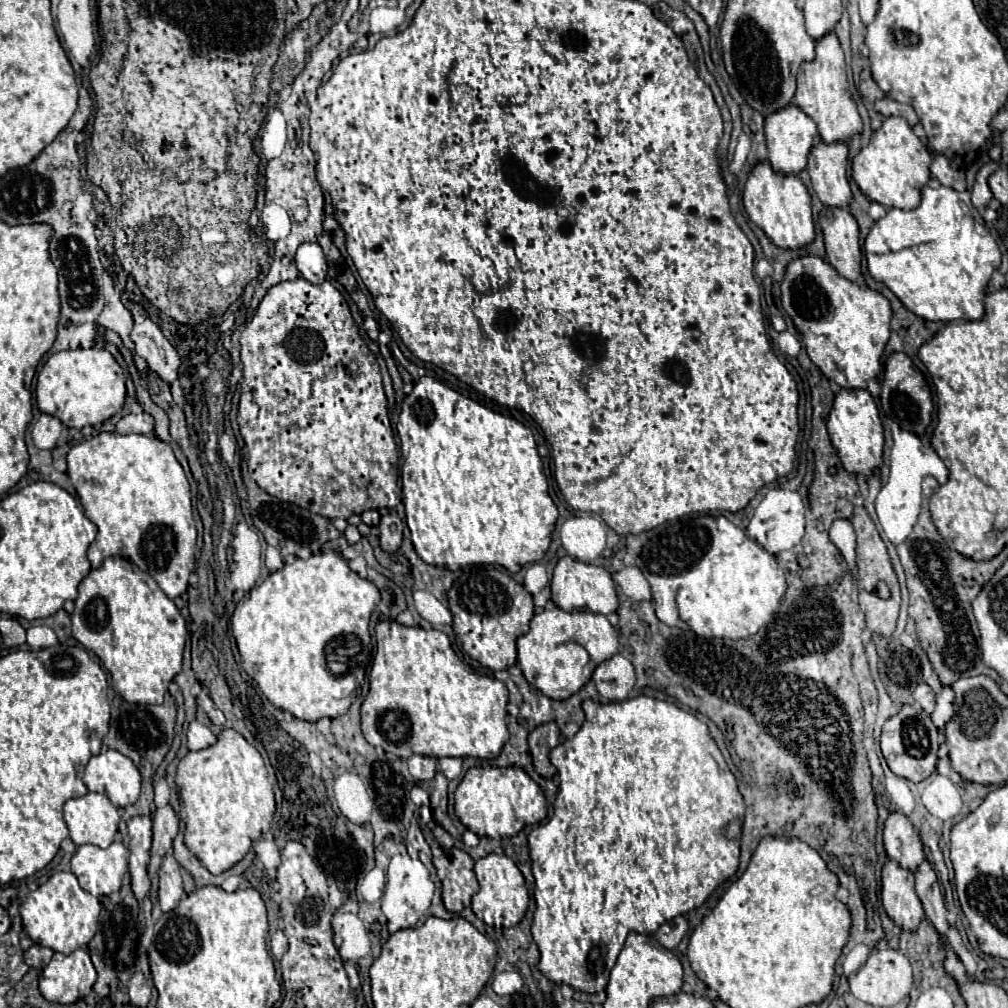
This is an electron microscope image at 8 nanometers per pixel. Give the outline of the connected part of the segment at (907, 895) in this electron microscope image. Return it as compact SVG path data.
M887 859L881 873L881 903L887 915L905 931L913 931L923 919L923 905L915 893L915 877L893 859Z

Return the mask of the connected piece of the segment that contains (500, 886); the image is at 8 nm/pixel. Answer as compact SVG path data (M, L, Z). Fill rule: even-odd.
M491 853L475 861L475 873L477 873L481 889L471 899L473 913L479 919L483 919L489 927L505 929L517 925L525 917L525 911L529 905L529 891L527 891L523 873L517 869L517 865L505 855Z

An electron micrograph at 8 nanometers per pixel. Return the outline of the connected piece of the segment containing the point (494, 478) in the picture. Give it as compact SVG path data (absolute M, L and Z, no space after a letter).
M421 377L403 399L397 435L403 455L401 489L405 521L415 551L425 563L447 569L489 563L517 573L523 565L543 559L559 513L549 497L533 433L523 423L479 405L433 377Z

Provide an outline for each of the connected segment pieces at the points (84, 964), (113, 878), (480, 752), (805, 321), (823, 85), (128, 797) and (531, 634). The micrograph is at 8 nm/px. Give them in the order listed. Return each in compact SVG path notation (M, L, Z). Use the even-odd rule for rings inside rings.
M77 949L71 955L55 953L39 975L39 991L47 1001L75 1003L91 991L95 977L87 949Z
M119 841L111 843L107 849L81 845L71 859L71 871L79 879L81 889L103 897L121 889L123 875L127 873L127 857L129 851Z
M381 621L377 623L375 627L375 637L377 637L377 655L375 655L375 661L373 661L373 669L369 673L369 695L365 699L365 703L361 705L361 727L363 727L363 735L367 739L367 743L371 745L379 745L383 747L387 753L393 753L401 759L407 759L409 755L427 755L427 757L435 757L435 759L441 759L441 757L481 757L481 759L493 759L501 753L505 741L509 739L509 731L507 731L507 723L505 723L505 717L507 717L507 687L495 679L495 677L485 677L485 675L477 675L477 673L471 673L465 663L455 655L455 651L451 649L451 641L449 637L443 633L443 631L437 631L437 629L421 629L421 627L405 627L405 625L399 625L397 621Z
M805 255L789 263L781 283L781 301L793 319L811 361L841 389L867 389L867 381L881 373L881 355L889 341L889 301L869 287L849 283L827 261Z
M833 33L833 35L825 35L823 39L819 39L815 51L817 51L815 61L803 63L799 67L795 105L815 121L819 135L825 143L835 143L835 141L847 143L851 137L855 137L863 131L863 121L859 117L855 101L849 93L843 49L839 45L837 35Z
M103 745L101 753L89 759L83 783L89 791L109 797L115 807L127 807L139 799L141 775L129 757Z
M559 607L543 609L531 619L529 631L517 639L517 665L529 685L549 699L569 699L593 675L595 667L619 651L619 633L599 613L567 613Z

